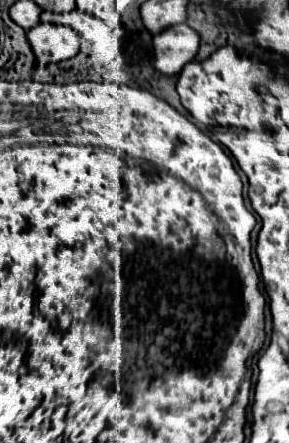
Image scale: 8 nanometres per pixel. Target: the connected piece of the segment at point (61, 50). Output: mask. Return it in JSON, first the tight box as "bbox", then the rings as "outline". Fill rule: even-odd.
{"bbox":[28,23,78,63],"outline":[[[40,23],[28,31],[28,43],[42,63],[58,63],[78,53],[78,33],[66,25]]]}

